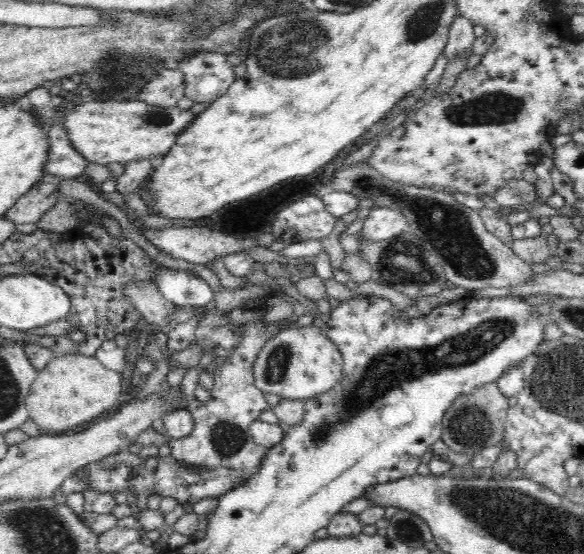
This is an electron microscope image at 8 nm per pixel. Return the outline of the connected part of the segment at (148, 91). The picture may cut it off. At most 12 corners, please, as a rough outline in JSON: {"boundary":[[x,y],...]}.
{"boundary":[[159,70],[140,100],[176,108],[185,98],[184,74]]}

